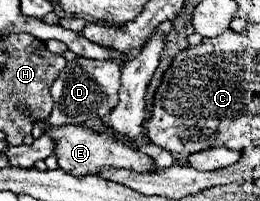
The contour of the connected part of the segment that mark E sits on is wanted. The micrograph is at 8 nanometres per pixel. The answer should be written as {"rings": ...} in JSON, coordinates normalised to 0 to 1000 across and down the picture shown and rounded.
{"rings":[[[242,617],[242,627],[173,627],[173,667],[188,667],[212,706],[212,746],[204,766],[219,776],[227,796],[227,836],[242,836],[250,856],[281,866],[281,876],[342,876],[342,866],[373,866],[388,836],[412,836],[412,826],[442,826],[442,836],[504,836],[519,856],[573,856],[573,846],[596,846],[588,826],[588,796],[535,756],[535,746],[512,746],[450,697],[419,697],[412,677],[373,677],[373,657],[342,657],[335,637],[319,627],[288,627],[288,617]]]}

